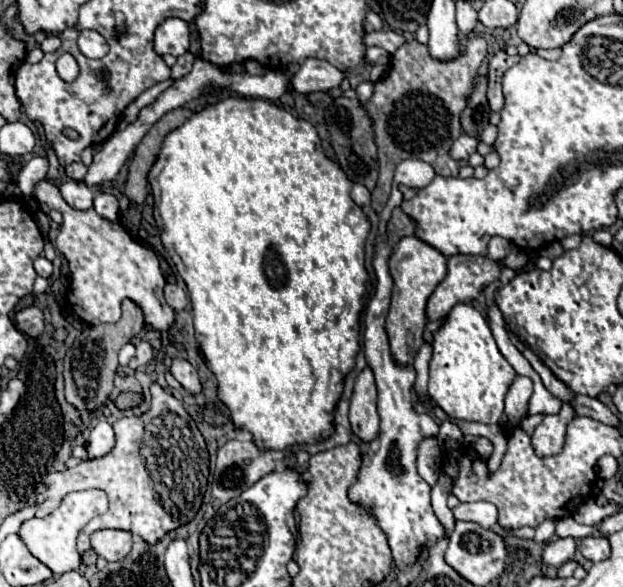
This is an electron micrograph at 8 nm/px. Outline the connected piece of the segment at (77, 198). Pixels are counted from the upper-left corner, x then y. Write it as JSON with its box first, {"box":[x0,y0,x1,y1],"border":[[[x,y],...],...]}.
{"box":[60,179,94,211],"border":[[[68,179],[66,183],[60,185],[60,191],[62,191],[62,197],[66,199],[66,203],[68,203],[70,207],[80,209],[80,211],[86,211],[86,209],[92,207],[94,195],[92,195],[90,187],[88,187],[84,181],[74,183],[74,181]]]}

